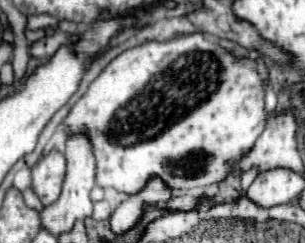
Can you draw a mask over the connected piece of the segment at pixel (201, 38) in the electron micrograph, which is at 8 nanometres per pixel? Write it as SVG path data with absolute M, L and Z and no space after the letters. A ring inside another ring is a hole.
M210 34L176 36L168 42L146 42L116 56L104 72L90 84L88 92L74 104L64 118L68 136L84 134L90 138L96 156L96 184L124 194L136 194L150 176L158 174L172 190L188 190L222 182L234 162L254 146L264 130L264 82L268 70L262 60L234 58L220 48Z

